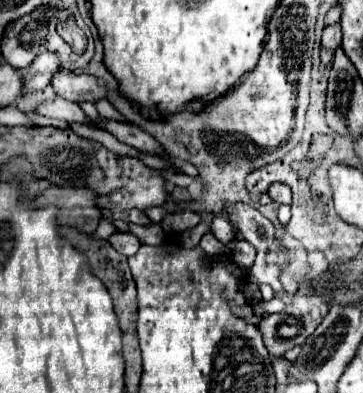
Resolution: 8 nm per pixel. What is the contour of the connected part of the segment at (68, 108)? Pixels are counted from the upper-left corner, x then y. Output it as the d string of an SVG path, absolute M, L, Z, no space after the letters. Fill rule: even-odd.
M56 97L54 101L46 101L38 107L38 113L40 115L46 115L46 117L54 117L54 119L62 119L62 121L68 121L68 123L84 123L92 129L98 129L94 123L90 123L84 115L84 111L76 105L76 103L68 103L66 99L60 99Z

